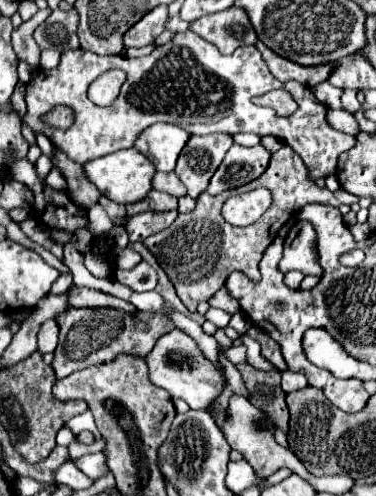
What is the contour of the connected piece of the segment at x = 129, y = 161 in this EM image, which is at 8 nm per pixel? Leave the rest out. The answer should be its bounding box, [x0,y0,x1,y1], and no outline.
[83,148,155,204]

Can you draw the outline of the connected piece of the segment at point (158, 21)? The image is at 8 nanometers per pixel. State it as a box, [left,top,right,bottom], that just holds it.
[123,6,167,48]

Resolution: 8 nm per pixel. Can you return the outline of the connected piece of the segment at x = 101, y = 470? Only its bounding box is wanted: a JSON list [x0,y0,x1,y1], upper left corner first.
[73,452,109,478]

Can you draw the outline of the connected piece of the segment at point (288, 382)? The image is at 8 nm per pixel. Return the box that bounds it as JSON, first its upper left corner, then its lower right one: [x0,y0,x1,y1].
[281,372,307,392]

